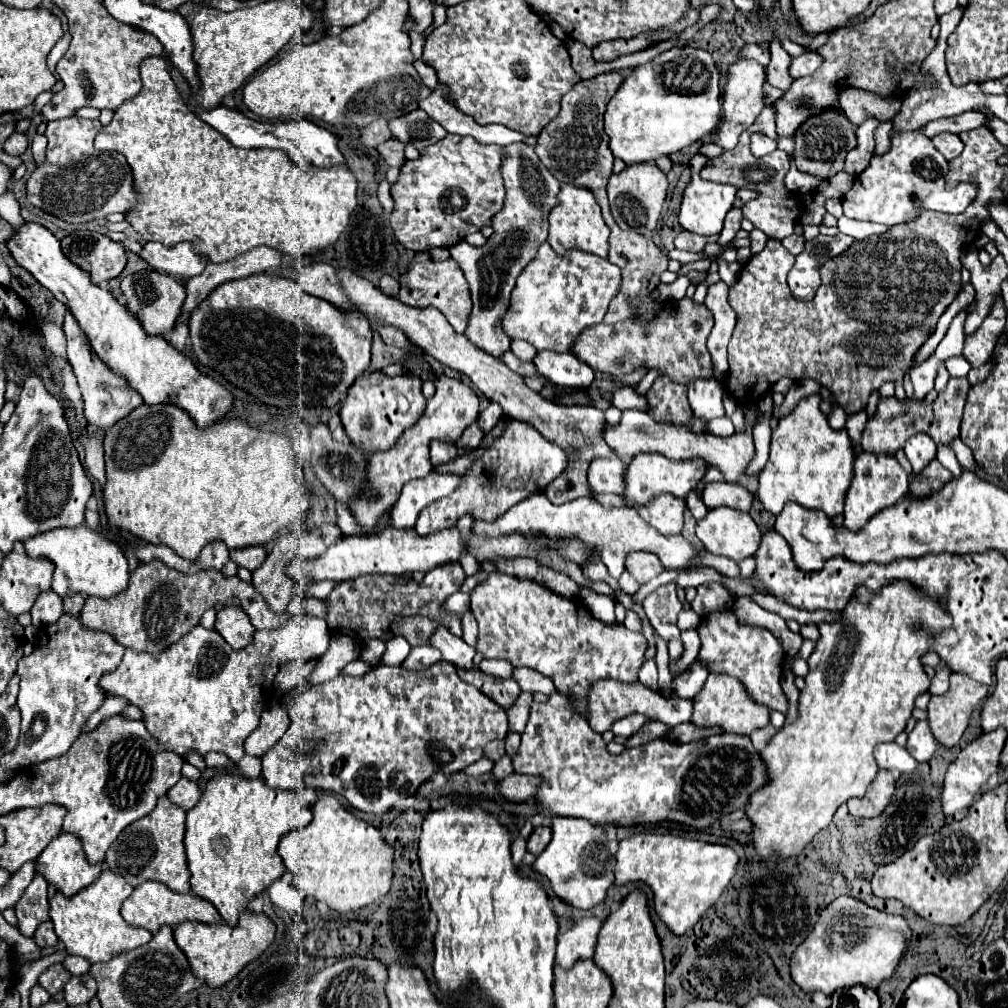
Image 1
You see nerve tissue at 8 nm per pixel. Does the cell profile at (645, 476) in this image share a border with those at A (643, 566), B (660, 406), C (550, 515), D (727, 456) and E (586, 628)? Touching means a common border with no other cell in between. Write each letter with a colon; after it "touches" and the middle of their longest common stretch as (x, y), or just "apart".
A: apart
B: apart
C: touches (630, 507)
D: touches (669, 458)
E: apart

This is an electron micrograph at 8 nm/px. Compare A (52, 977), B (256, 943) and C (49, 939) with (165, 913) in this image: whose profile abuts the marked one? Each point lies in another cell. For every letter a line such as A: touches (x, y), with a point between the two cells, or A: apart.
A: apart
B: touches (198, 921)
C: apart

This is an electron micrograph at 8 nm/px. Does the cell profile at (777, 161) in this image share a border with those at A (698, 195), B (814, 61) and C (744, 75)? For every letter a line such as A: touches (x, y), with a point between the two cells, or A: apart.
A: touches (705, 179)
B: apart
C: touches (737, 143)

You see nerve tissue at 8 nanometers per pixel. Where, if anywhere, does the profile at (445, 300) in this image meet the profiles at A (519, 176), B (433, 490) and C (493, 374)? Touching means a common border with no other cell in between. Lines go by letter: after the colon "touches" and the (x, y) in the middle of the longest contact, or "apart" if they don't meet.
A: touches (469, 290)
B: apart
C: touches (435, 308)

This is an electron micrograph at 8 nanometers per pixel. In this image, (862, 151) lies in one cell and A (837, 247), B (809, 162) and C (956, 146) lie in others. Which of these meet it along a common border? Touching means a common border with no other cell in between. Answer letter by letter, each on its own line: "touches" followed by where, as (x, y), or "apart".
A: apart
B: touches (852, 150)
C: apart

